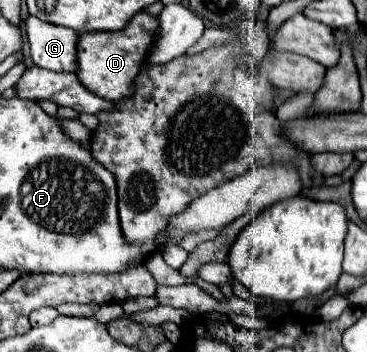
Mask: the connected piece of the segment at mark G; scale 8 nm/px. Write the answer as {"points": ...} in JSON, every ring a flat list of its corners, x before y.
{"points":[[37,17,25,19,25,31,29,39,29,53,37,67,55,73,77,73,79,33,73,33,73,29,37,21]]}

